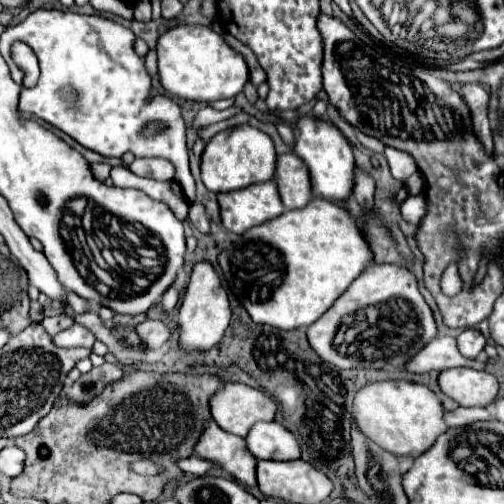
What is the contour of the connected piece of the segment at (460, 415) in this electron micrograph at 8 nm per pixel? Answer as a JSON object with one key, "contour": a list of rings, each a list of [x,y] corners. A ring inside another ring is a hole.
{"contour":[[[455,408],[451,412],[445,412],[445,418],[447,420],[447,426],[467,426],[471,422],[477,422],[477,420],[491,420],[491,414],[487,408]]]}

